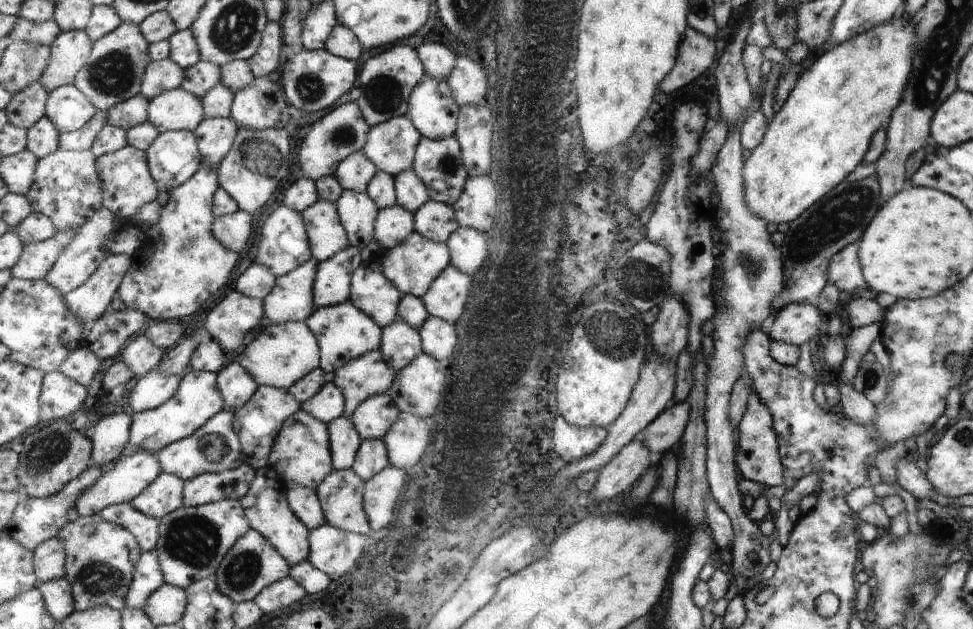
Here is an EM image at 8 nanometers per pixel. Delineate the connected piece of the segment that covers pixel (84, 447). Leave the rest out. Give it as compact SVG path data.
M66 419L55 420L39 432L28 435L23 444L18 470L22 496L45 499L60 494L94 464L94 441Z

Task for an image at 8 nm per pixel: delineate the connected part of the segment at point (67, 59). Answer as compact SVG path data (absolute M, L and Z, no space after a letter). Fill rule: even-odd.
M63 31L51 46L52 62L41 81L49 92L64 85L74 85L79 72L88 64L95 44L88 31Z

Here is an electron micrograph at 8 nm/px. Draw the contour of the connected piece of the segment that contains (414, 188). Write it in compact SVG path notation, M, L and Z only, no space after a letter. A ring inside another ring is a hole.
M413 170L403 172L395 178L395 192L398 205L412 214L430 200L428 188Z

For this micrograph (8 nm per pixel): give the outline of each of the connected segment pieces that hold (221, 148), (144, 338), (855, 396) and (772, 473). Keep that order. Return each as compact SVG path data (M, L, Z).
M232 117L207 118L195 130L203 154L203 167L219 169L234 146L239 126Z
M144 333L131 341L121 356L132 367L132 370L135 370L136 378L139 380L150 374L150 371L159 368L167 351L153 343L153 340Z
M844 383L838 388L844 414L857 423L873 424L875 404L864 393L857 391L852 383Z
M754 390L748 395L746 412L739 424L739 452L736 455L736 464L739 464L742 478L764 485L765 487L775 487L783 485L784 467L779 455L779 446L773 420L759 394Z

